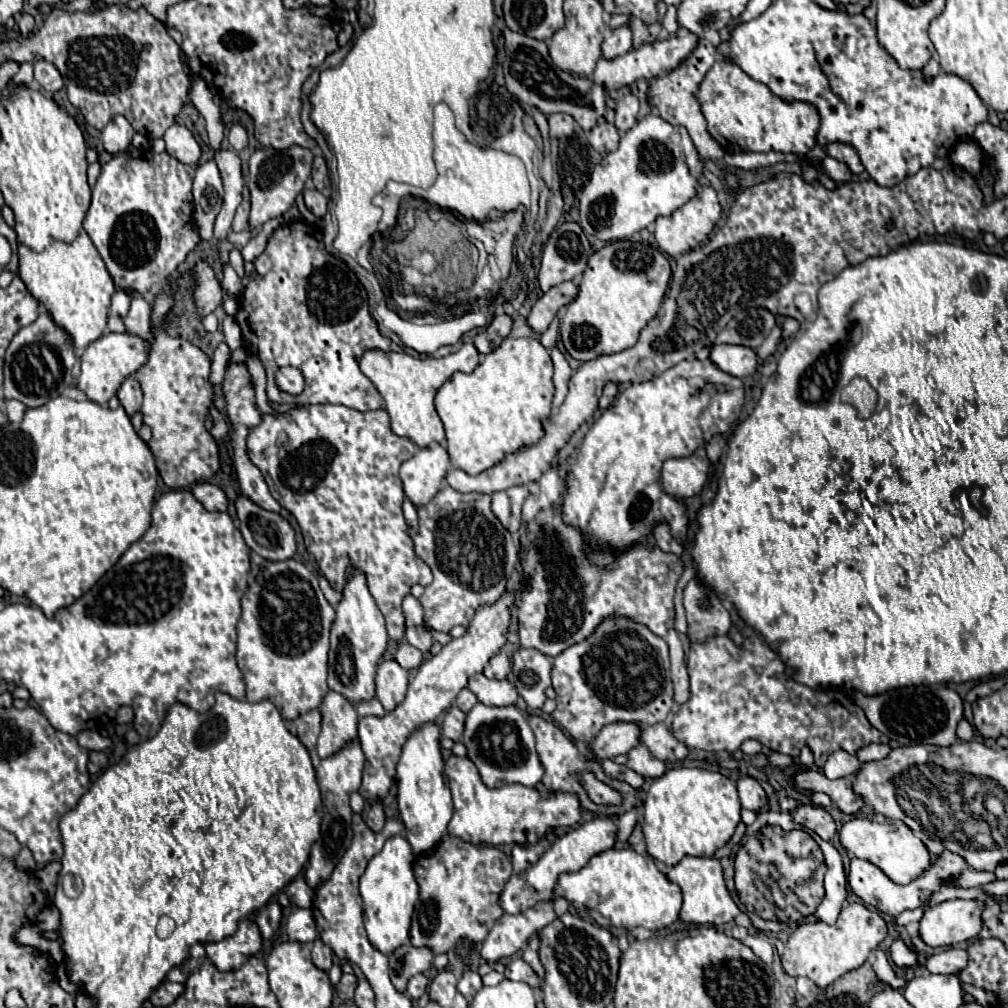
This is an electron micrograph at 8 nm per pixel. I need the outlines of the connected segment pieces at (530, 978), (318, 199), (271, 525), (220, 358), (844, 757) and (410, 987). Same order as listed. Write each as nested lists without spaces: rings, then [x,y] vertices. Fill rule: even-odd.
[[[513,958],[511,962],[507,962],[505,976],[509,980],[521,980],[521,982],[529,984],[531,988],[539,988],[541,986],[541,978],[531,970],[531,966],[523,958]]]
[[[305,190],[303,192],[303,198],[305,198],[305,204],[307,204],[307,208],[315,214],[315,216],[319,216],[319,218],[323,218],[325,216],[325,212],[327,212],[327,198],[319,192],[319,190]]]
[[[247,496],[235,498],[239,530],[245,544],[265,560],[287,560],[295,554],[295,528],[281,514],[263,510]]]
[[[221,342],[211,358],[211,386],[215,386],[213,398],[221,394],[221,382],[223,382],[223,374],[225,374],[229,360],[231,360],[231,350],[225,342]]]
[[[837,750],[835,754],[831,754],[831,758],[827,758],[823,772],[827,778],[843,778],[843,776],[853,776],[857,770],[861,768],[861,762],[847,754],[845,750]]]
[[[417,974],[417,976],[413,976],[413,978],[409,980],[409,984],[407,984],[407,994],[417,1000],[419,996],[425,994],[427,984],[429,984],[429,980],[427,980],[423,974]]]

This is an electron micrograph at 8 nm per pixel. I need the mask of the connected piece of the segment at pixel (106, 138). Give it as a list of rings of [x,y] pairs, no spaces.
[[[115,116],[101,132],[101,140],[103,140],[103,146],[109,154],[117,154],[117,152],[123,152],[127,150],[127,146],[131,144],[131,136],[133,136],[133,128],[131,124],[127,122],[125,116]]]

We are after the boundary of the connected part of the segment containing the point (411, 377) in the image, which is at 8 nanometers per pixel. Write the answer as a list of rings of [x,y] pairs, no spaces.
[[[465,342],[461,350],[447,354],[443,358],[415,358],[407,352],[383,352],[365,350],[359,358],[361,372],[375,384],[385,400],[385,410],[391,416],[391,428],[397,436],[413,440],[417,446],[429,446],[431,442],[445,444],[443,422],[433,406],[433,398],[443,382],[447,382],[455,372],[473,372],[479,364],[479,352],[473,342]]]

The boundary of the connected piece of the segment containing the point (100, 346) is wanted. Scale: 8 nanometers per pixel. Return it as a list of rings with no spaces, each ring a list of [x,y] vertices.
[[[103,334],[95,342],[91,342],[81,356],[81,374],[77,378],[77,386],[87,394],[89,400],[107,404],[109,398],[113,398],[119,390],[121,382],[127,376],[135,374],[147,362],[149,348],[151,340],[143,340],[133,334]]]

